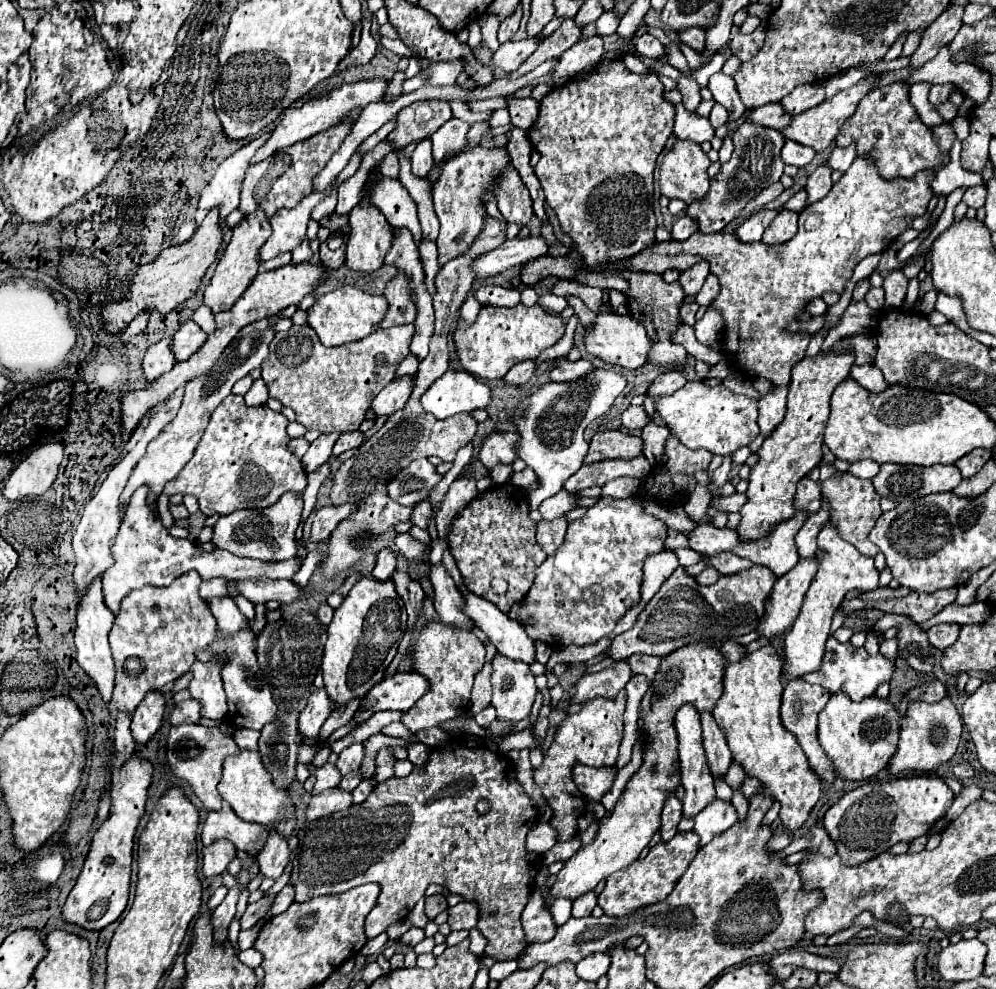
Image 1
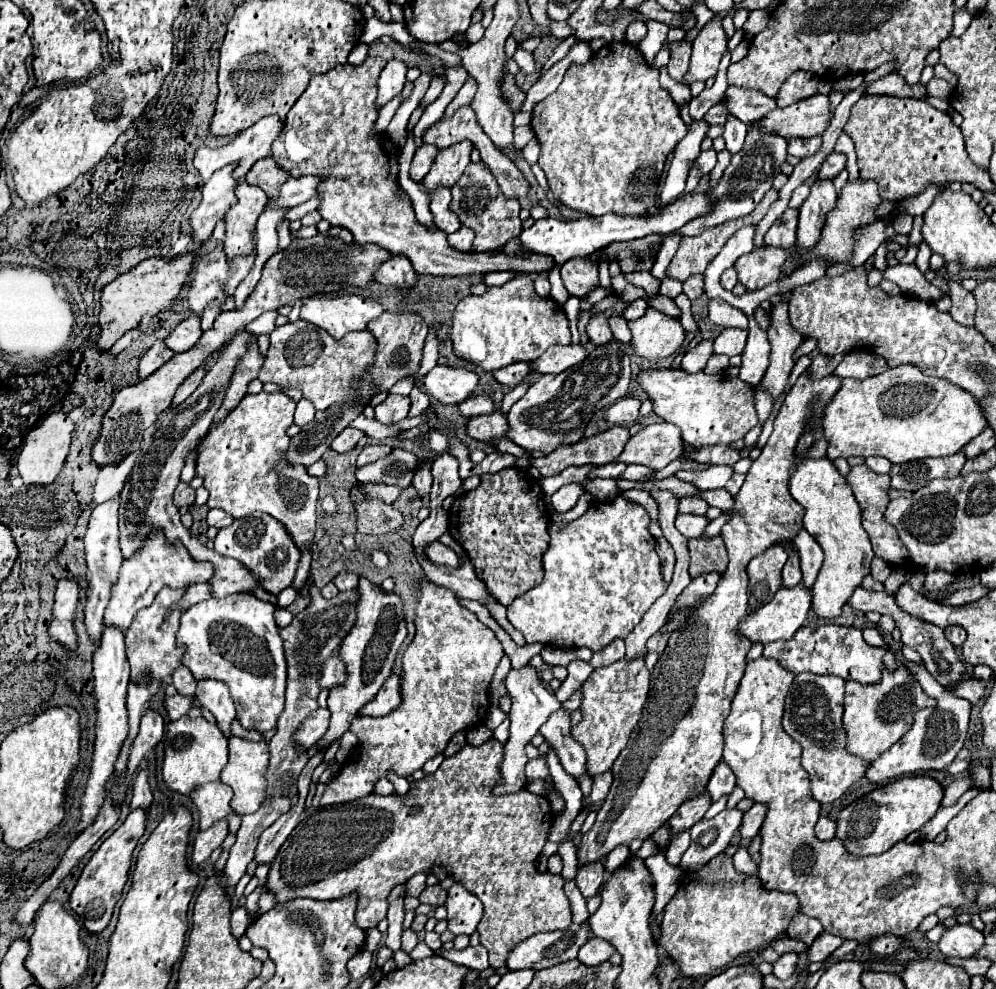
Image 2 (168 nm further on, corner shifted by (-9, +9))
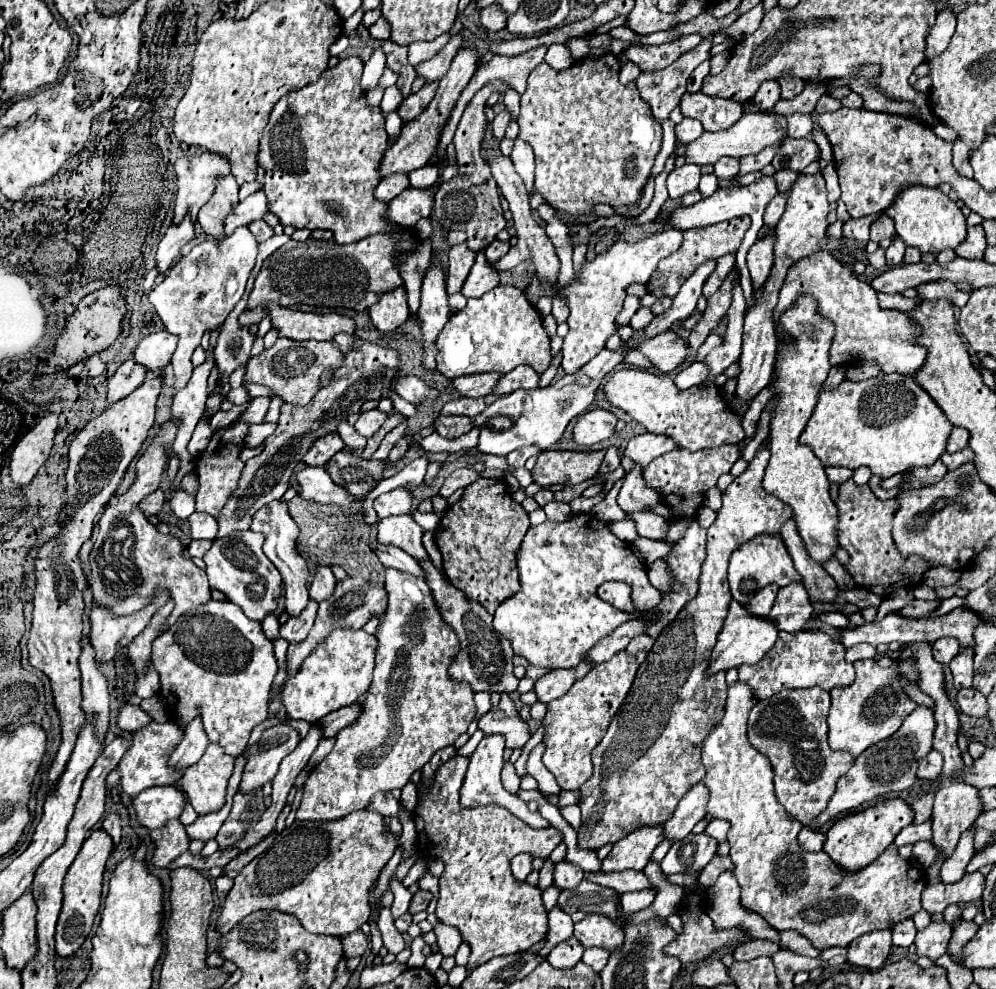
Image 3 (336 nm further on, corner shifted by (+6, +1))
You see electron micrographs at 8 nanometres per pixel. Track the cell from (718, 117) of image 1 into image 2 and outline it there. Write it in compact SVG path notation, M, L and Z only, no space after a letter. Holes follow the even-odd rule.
M716 103L714 107L710 107L710 109L706 111L704 121L706 121L708 125L724 125L724 123L726 123L726 117L728 117L726 105L724 105L724 103Z

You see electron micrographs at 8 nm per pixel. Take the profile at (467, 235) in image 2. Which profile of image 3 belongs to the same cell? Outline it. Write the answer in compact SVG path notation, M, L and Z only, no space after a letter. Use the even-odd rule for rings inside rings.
M459 243L447 249L447 257L449 257L449 271L445 285L447 293L455 293L461 291L461 285L467 279L471 265L475 263L475 253L465 243Z

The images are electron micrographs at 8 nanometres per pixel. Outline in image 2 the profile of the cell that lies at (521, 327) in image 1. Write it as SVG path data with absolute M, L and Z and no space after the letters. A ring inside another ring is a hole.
M518 275L502 287L488 287L480 297L464 297L454 309L450 339L456 357L496 371L510 363L534 361L550 345L570 345L570 329L564 309L554 299L540 297L528 275Z

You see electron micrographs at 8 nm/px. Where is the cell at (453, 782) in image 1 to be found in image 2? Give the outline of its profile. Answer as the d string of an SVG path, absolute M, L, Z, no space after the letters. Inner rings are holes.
M488 739L484 745L478 745L478 747L472 747L472 745L464 745L454 757L448 757L442 761L440 769L432 775L426 775L424 779L420 781L414 781L408 795L406 797L398 797L396 793L394 795L388 795L388 797L382 797L382 795L368 795L364 799L356 799L356 801L350 801L350 803L344 803L344 805L332 805L332 807L318 807L314 811L310 811L298 825L296 829L290 833L288 841L280 847L280 853L274 857L274 861L270 863L270 871L268 871L268 877L266 877L266 891L274 893L276 895L276 901L278 903L284 903L284 901L290 901L290 899L296 899L296 897L308 897L308 899L318 899L318 901L334 901L334 899L340 899L340 897L346 897L350 893L358 893L358 903L356 903L356 925L360 925L360 929L370 929L370 927L376 927L382 919L386 919L386 909L388 909L388 893L398 885L398 883L406 883L412 875L420 873L420 871L430 871L434 865L436 867L444 867L448 875L456 877L470 893L474 893L482 905L484 905L484 917L480 919L478 923L478 933L480 933L480 943L488 949L488 955L490 955L490 965L494 969L500 969L504 967L506 963L506 957L510 953L510 949L514 945L518 945L520 941L528 939L530 935L536 935L536 933L542 933L542 931L562 931L566 929L570 923L572 923L572 915L570 915L570 903L568 903L568 897L564 893L564 879L560 875L548 875L548 873L538 873L536 867L534 867L534 861L536 857L540 855L542 847L546 845L546 839L548 839L548 831L552 827L552 813L550 813L550 805L548 805L548 799L546 797L540 797L540 795L532 795L530 791L522 789L514 795L504 795L504 797L494 797L492 795L492 787L496 781L500 781L500 771L498 771L498 765L502 761L502 743L498 739Z

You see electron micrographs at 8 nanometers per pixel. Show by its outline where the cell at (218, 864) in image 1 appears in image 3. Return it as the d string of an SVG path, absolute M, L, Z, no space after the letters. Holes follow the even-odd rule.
M169 821L169 825L165 825L165 829L151 831L151 837L157 845L155 855L153 855L155 867L167 867L181 853L185 853L191 843L191 837L187 835L185 825L181 821Z

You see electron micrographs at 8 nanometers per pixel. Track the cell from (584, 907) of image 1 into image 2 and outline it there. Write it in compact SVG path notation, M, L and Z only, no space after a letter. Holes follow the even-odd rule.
M596 861L594 865L578 865L576 885L586 899L596 895L602 881L604 881L604 865L602 863Z

